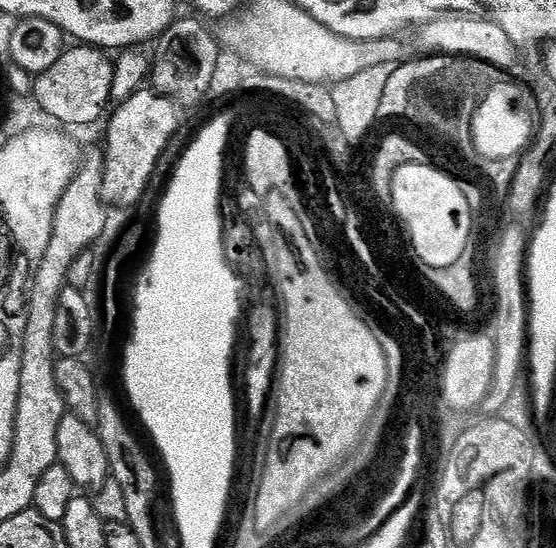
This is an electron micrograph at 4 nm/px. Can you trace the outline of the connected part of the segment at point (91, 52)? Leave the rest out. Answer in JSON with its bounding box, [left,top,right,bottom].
[33,44,115,126]

